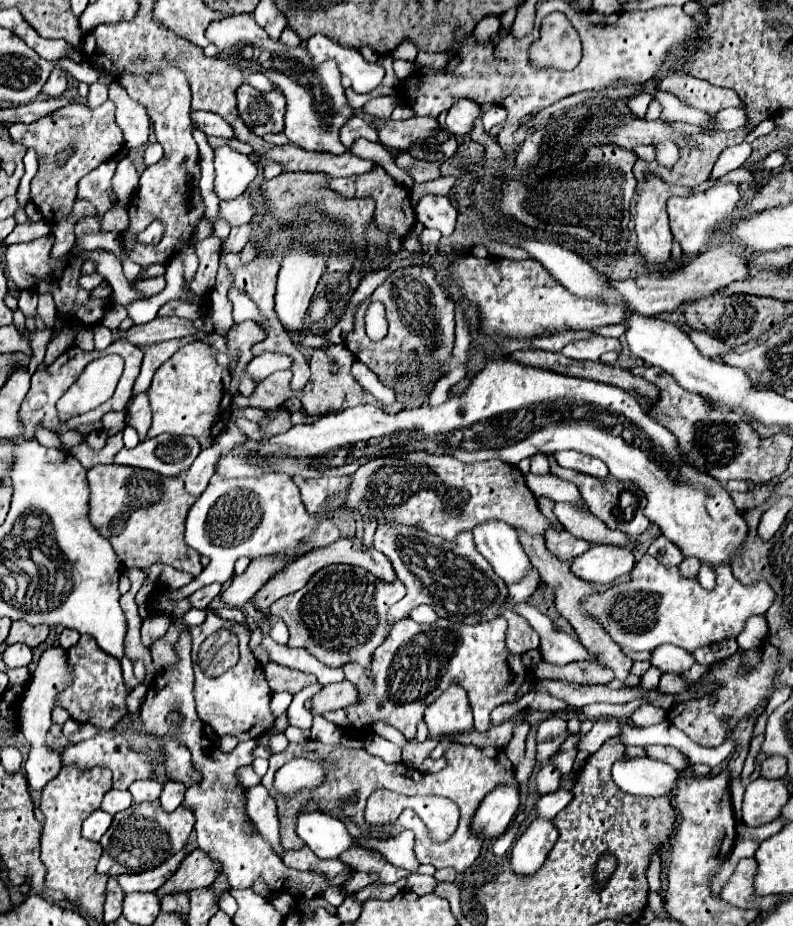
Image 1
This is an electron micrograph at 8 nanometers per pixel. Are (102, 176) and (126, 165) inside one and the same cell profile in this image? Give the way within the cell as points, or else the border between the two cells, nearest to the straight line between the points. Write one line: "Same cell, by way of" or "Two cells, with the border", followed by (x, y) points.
Two cells, with the border (117, 163), (117, 168), (112, 178), (112, 186), (117, 196), (117, 203)

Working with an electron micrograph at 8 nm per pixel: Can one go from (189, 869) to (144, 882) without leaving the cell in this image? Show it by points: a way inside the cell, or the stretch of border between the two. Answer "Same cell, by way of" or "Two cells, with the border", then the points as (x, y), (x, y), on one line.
Two cells, with the border (156, 893), (156, 890), (159, 890), (179, 870), (180, 864), (183, 862), (183, 859), (195, 850)

